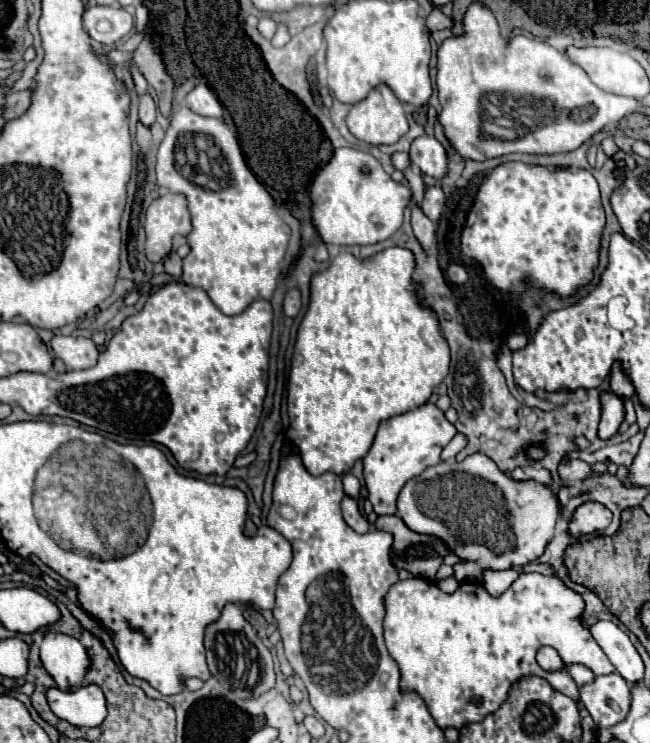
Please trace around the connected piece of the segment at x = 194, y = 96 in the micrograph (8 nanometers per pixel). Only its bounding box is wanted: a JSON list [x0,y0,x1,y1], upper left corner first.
[186,81,224,117]

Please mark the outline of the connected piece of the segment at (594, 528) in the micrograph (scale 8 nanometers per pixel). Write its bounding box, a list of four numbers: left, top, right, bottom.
[562,501,612,537]

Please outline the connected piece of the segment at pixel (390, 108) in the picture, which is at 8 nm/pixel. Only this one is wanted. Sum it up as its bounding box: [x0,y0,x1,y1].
[348,83,408,145]

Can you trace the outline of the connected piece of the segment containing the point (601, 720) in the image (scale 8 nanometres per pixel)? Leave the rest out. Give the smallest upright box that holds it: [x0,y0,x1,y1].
[580,673,630,727]

